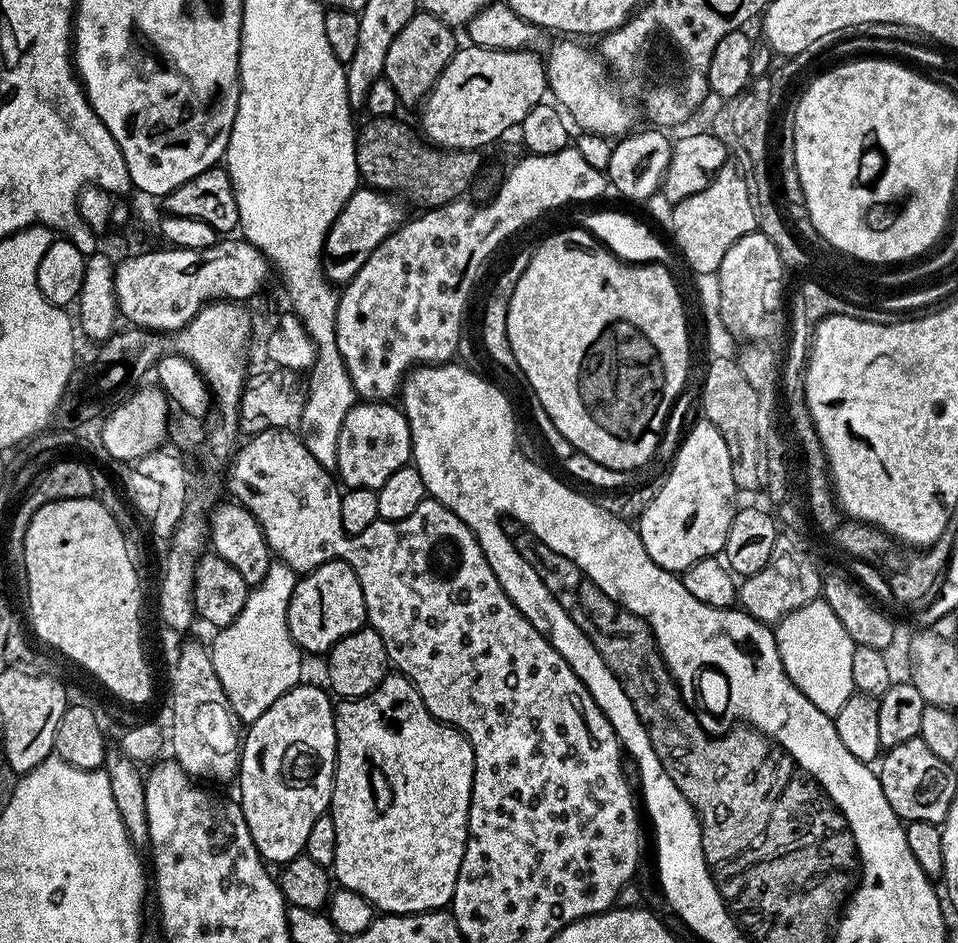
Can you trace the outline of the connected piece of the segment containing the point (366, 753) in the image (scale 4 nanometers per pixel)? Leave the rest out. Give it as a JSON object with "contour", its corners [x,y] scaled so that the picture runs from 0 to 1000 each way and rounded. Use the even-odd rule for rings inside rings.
{"contour":[[[406,715],[401,718],[401,722],[396,725],[390,733],[383,734],[380,738],[371,740],[359,740],[350,748],[351,752],[351,824],[347,830],[347,852],[344,854],[344,864],[349,872],[349,884],[353,884],[353,893],[349,901],[349,914],[346,916],[346,924],[349,926],[349,933],[356,942],[364,942],[374,948],[378,948],[378,952],[382,952],[388,959],[389,964],[396,965],[401,969],[429,969],[432,967],[454,967],[463,965],[472,958],[472,949],[474,948],[474,940],[478,935],[478,923],[482,918],[482,910],[484,909],[484,898],[489,896],[489,860],[491,859],[491,850],[493,849],[493,826],[495,825],[495,817],[497,815],[497,805],[493,799],[493,792],[487,780],[480,776],[477,772],[470,768],[462,768],[457,761],[453,761],[453,757],[449,757],[449,753],[445,749],[445,744],[441,744],[441,740],[436,736],[434,729],[426,722],[425,717],[416,715]]]}

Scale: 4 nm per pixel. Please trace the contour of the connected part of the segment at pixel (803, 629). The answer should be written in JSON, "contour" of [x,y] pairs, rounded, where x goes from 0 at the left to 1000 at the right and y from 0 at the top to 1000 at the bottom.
{"contour":[[[859,635],[848,636],[824,653],[817,653],[808,669],[816,706],[829,727],[833,727],[833,732],[854,749],[854,753],[871,761],[891,737],[887,715],[891,684],[887,672],[883,672],[883,664],[875,660],[875,651],[871,651]]]}

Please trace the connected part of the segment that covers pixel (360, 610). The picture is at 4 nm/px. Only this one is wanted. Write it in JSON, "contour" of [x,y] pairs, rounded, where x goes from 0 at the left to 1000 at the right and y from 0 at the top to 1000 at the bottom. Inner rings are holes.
{"contour":[[[341,594],[326,607],[316,608],[307,621],[301,644],[301,667],[307,681],[318,692],[341,694],[361,672],[381,665],[382,638],[374,609],[359,594]]]}

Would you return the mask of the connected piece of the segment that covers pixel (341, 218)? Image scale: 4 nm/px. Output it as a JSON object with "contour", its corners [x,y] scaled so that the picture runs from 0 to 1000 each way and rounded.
{"contour":[[[383,197],[373,198],[371,206],[363,211],[361,218],[353,227],[349,240],[340,248],[336,268],[339,294],[348,302],[358,303],[378,286],[382,274],[395,265],[395,261],[406,248],[413,245],[424,232],[424,226],[418,222],[419,213],[406,205],[395,204]]]}

